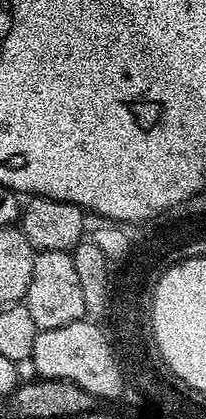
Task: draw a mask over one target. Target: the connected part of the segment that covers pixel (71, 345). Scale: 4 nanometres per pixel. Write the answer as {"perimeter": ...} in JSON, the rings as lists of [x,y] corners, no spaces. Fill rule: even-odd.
{"perimeter":[[[63,324],[63,328],[38,332],[35,336],[31,366],[42,379],[57,378],[59,381],[73,382],[93,394],[97,400],[116,399],[119,388],[116,365],[109,358],[104,338],[91,326]]]}

